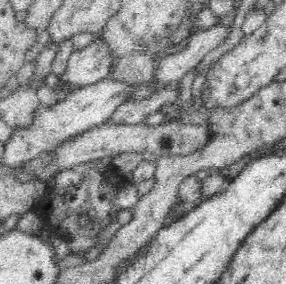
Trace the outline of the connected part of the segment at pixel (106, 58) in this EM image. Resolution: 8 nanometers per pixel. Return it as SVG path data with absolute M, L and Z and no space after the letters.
M97 37L86 47L72 52L66 70L58 77L61 84L85 87L106 78L113 63L117 62L112 62L110 47Z

